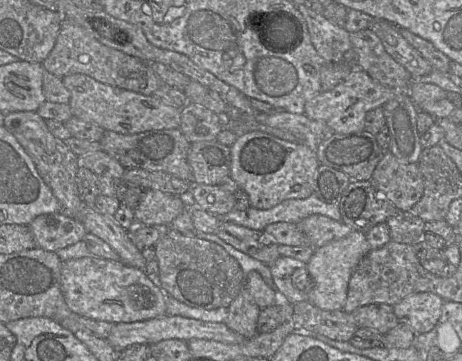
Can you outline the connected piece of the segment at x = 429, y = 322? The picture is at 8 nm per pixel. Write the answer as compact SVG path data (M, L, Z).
M430 292L409 295L393 305L400 324L409 326L416 335L432 330L442 313L444 300Z

